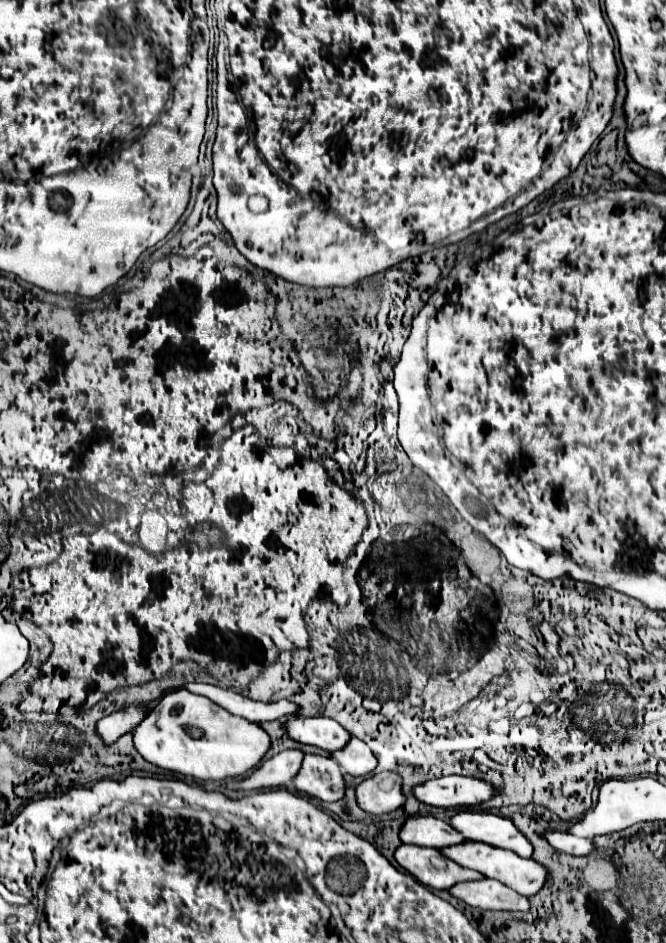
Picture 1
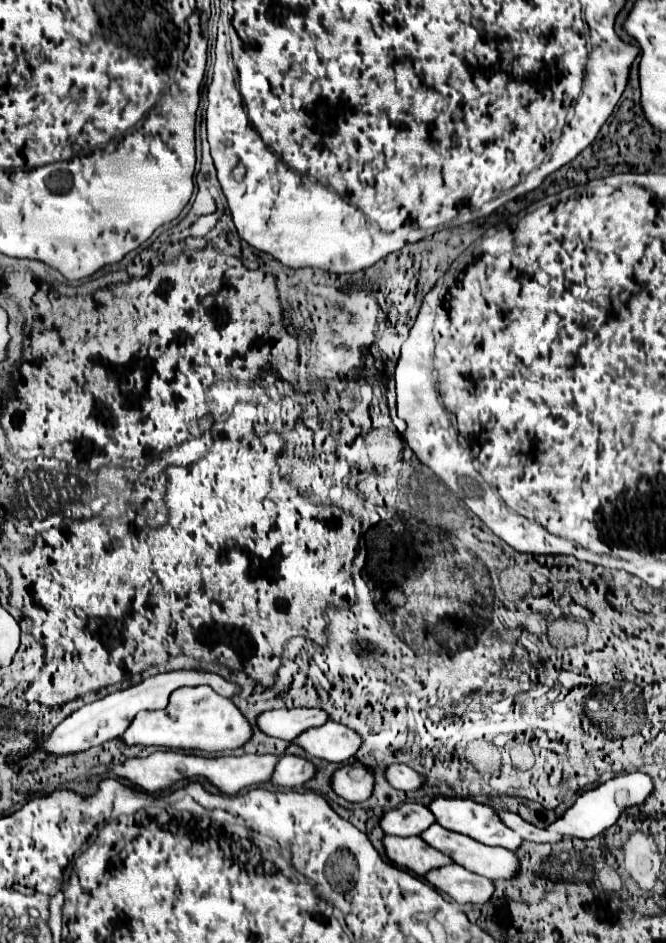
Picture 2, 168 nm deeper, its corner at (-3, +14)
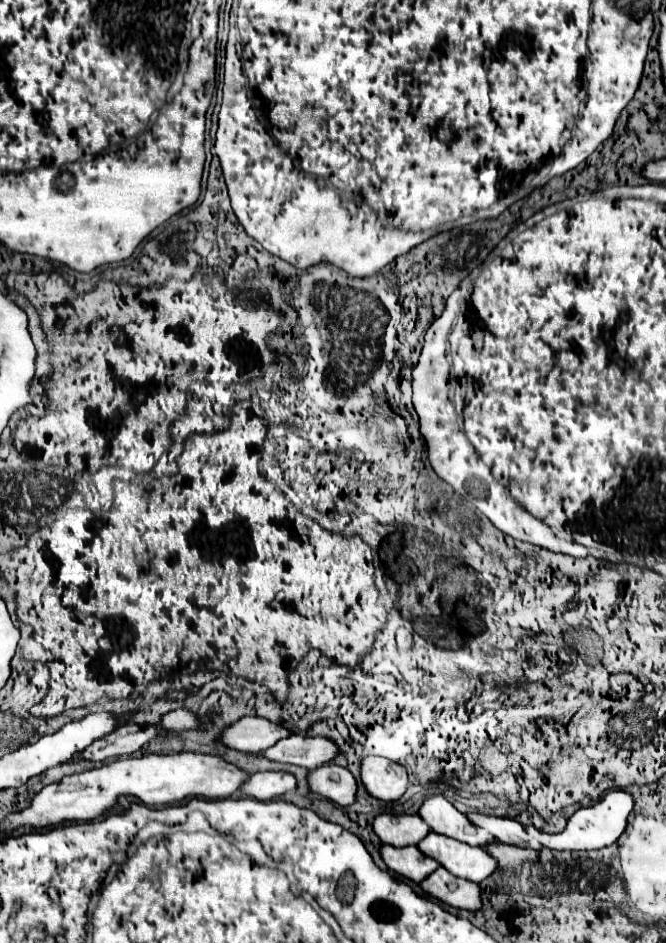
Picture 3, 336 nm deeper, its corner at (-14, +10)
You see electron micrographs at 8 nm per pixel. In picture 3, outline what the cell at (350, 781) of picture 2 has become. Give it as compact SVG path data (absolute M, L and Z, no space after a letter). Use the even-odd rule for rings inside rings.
M323 764L307 774L307 782L313 794L319 794L339 806L349 806L355 802L357 784L347 768Z

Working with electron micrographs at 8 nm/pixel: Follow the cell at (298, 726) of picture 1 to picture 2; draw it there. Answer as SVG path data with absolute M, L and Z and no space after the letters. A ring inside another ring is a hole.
M280 708L262 712L258 716L258 726L268 736L294 740L296 736L300 736L300 732L306 732L308 728L318 728L328 720L330 716L322 708Z

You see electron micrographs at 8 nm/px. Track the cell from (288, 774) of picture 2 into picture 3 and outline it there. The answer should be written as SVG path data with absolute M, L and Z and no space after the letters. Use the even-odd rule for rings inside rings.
M257 772L251 774L243 786L239 788L243 796L251 796L255 800L271 800L275 796L285 794L297 786L295 778L285 772Z

